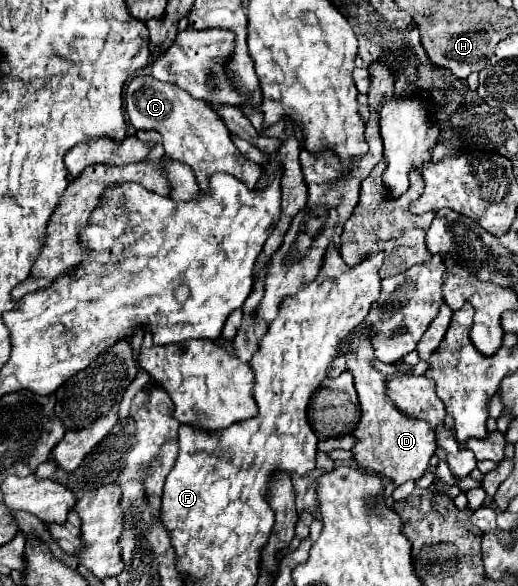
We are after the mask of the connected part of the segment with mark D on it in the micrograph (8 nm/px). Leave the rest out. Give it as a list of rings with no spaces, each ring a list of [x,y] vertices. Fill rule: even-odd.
[[[355,330],[353,334],[353,354],[347,356],[347,370],[355,378],[355,390],[361,404],[361,420],[353,432],[357,438],[353,452],[353,460],[365,472],[375,472],[379,476],[387,476],[393,480],[395,486],[401,486],[407,480],[419,480],[425,470],[429,468],[429,460],[437,450],[435,432],[423,420],[413,420],[399,412],[385,392],[383,376],[371,366],[373,358],[373,344],[363,330]]]

